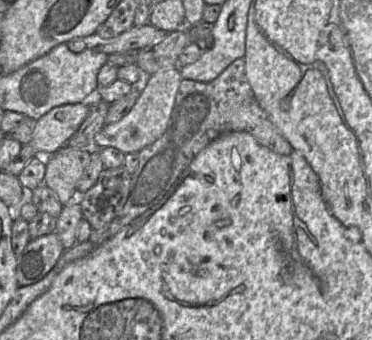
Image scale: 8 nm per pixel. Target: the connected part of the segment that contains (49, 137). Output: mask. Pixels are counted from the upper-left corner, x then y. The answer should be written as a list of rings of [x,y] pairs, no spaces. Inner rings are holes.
[[[87,103],[55,107],[36,120],[29,145],[42,157],[49,157],[75,135],[90,111]]]

